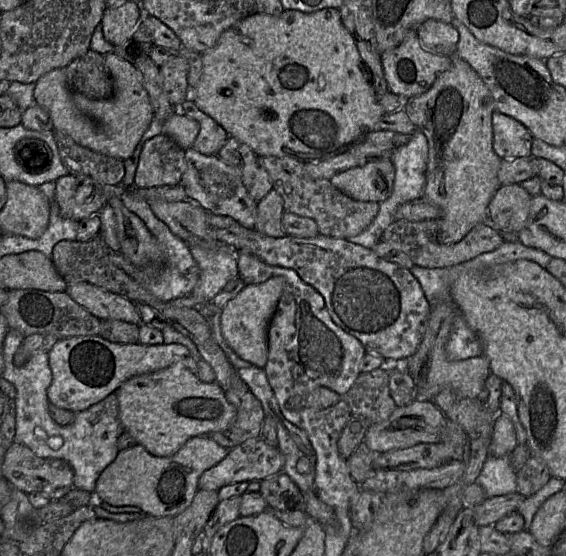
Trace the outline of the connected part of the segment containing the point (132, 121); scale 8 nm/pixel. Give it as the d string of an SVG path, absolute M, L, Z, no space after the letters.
M114 51L105 55L105 67L113 84L113 92L110 97L102 100L91 99L80 92L73 91L68 84L66 69L58 68L49 71L36 81L35 103L49 113L53 122L53 130L68 135L81 146L125 160L133 155L144 132L149 128L154 118L154 111L148 92L144 88L141 74L134 64L120 58Z

